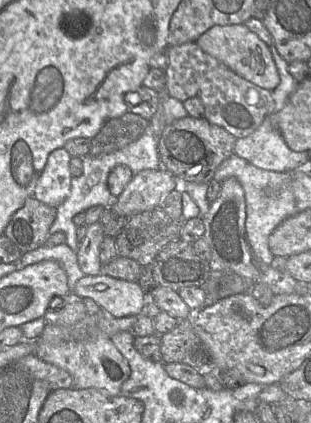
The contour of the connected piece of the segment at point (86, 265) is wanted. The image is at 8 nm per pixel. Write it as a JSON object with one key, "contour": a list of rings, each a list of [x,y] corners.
{"contour":[[[99,221],[88,226],[86,237],[81,241],[77,250],[80,269],[85,275],[101,274],[100,245],[106,235]]]}

